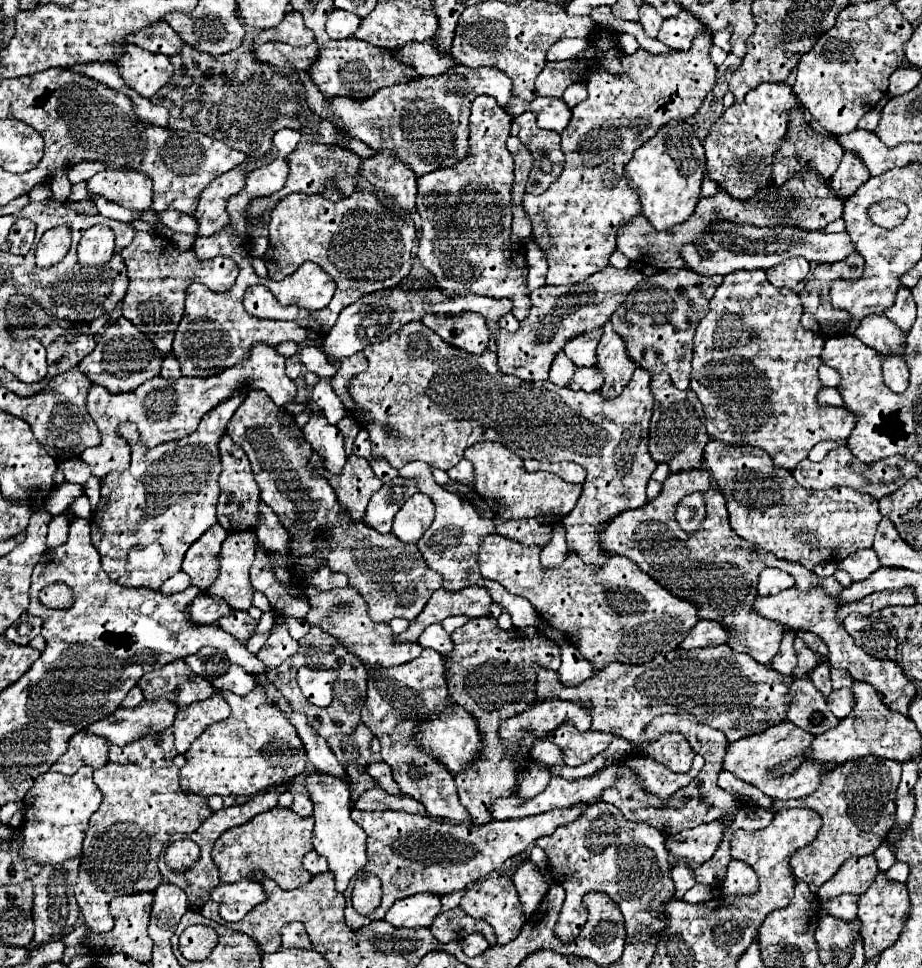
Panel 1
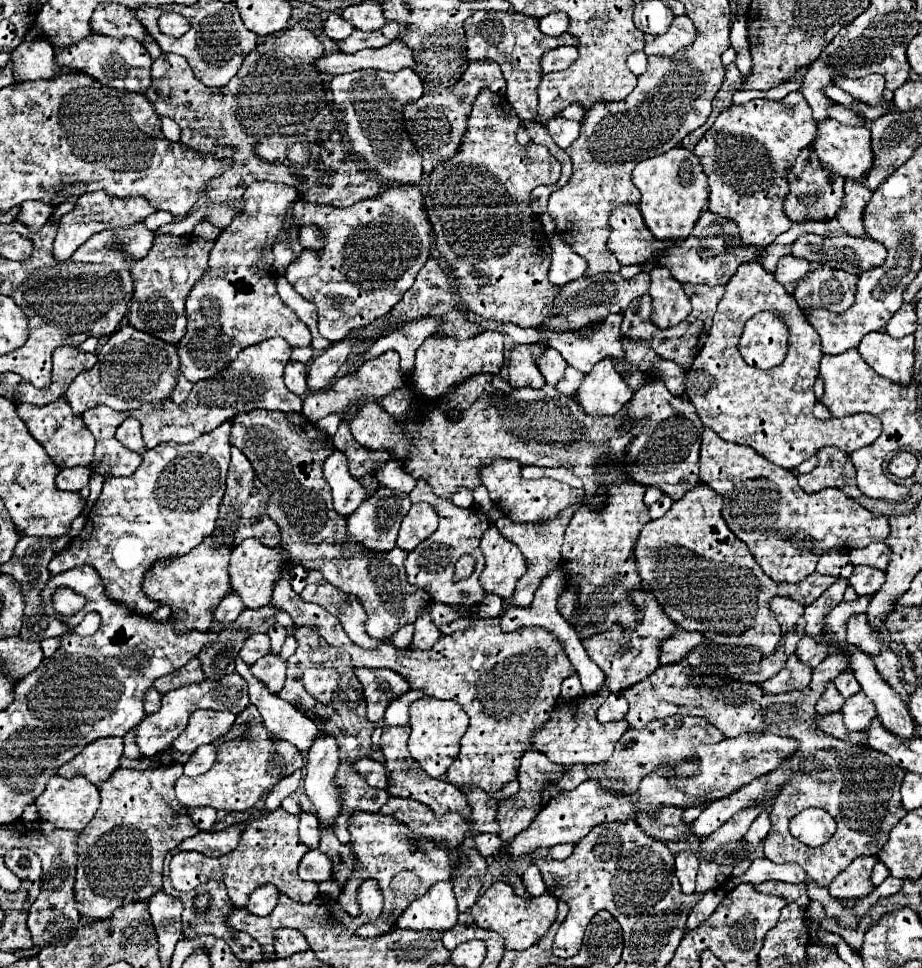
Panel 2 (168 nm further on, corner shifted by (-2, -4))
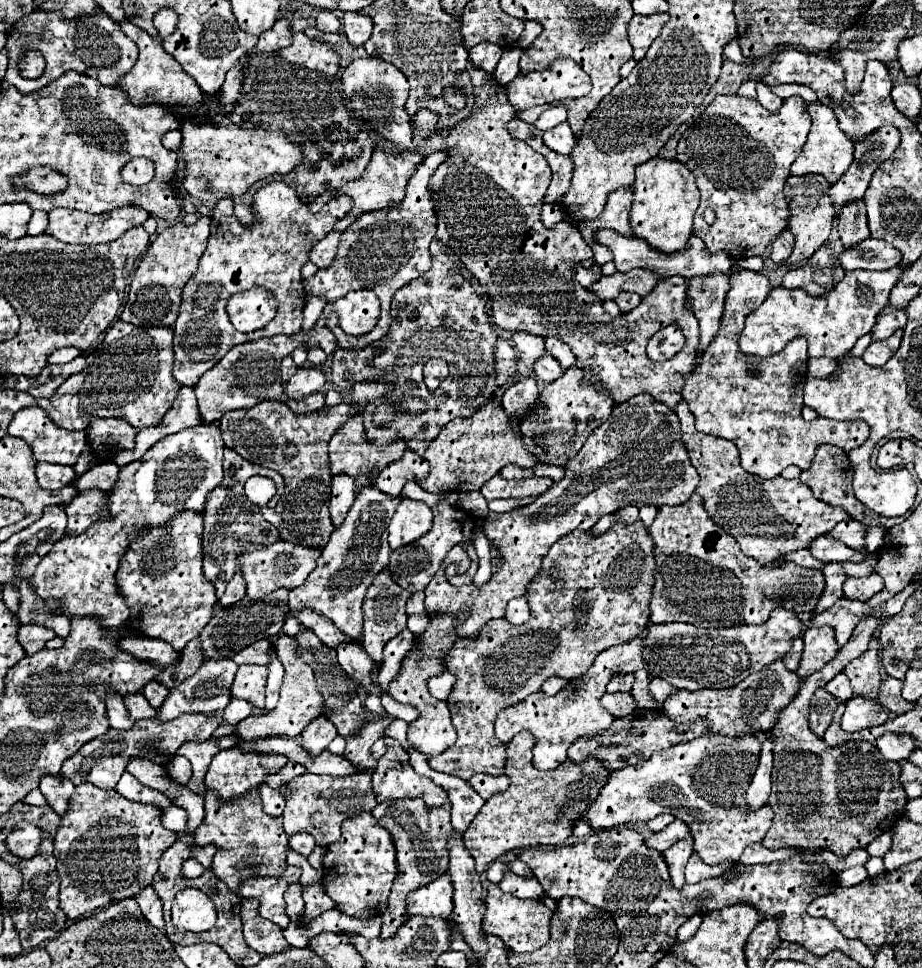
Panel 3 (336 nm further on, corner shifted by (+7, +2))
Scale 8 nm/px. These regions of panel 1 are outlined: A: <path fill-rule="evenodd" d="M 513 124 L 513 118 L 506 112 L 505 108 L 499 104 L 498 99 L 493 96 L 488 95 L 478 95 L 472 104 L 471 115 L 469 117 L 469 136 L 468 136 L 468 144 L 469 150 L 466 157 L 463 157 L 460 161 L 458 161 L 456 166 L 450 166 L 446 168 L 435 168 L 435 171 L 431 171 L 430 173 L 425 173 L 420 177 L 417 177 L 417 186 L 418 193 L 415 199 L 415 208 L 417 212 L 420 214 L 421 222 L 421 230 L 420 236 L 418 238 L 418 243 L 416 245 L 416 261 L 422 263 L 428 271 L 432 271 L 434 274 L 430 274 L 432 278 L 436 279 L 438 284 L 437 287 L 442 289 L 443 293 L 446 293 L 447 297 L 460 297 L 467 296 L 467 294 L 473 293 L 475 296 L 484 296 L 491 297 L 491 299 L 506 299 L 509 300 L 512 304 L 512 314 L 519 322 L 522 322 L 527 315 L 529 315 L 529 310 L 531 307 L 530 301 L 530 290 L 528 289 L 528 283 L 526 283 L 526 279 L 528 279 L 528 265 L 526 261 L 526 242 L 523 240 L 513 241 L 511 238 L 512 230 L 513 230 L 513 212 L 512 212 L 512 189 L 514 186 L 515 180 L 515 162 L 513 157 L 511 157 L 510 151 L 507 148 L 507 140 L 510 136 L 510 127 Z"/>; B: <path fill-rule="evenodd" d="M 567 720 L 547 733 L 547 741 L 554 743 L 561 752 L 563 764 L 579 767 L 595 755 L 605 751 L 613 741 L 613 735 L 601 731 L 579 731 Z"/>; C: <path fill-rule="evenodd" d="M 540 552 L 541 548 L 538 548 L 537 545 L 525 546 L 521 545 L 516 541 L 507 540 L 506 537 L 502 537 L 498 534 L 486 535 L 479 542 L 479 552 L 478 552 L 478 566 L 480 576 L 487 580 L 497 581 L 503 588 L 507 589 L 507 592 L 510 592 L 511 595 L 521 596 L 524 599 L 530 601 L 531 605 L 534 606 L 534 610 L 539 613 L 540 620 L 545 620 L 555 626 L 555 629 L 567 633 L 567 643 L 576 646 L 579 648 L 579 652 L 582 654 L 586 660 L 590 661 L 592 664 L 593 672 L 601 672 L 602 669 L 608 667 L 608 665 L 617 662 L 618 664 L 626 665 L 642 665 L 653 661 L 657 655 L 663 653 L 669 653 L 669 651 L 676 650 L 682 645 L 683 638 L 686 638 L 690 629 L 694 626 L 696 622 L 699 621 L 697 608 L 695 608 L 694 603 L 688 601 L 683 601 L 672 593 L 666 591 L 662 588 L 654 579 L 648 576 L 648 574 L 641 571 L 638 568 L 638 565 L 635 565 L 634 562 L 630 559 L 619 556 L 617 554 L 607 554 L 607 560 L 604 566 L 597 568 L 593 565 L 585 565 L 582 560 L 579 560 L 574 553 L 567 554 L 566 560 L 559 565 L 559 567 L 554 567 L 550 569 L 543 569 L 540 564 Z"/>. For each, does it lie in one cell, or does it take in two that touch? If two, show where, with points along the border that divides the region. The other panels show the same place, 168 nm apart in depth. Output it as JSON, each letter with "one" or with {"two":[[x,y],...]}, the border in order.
{"A":"one","B":"one","C":"one"}

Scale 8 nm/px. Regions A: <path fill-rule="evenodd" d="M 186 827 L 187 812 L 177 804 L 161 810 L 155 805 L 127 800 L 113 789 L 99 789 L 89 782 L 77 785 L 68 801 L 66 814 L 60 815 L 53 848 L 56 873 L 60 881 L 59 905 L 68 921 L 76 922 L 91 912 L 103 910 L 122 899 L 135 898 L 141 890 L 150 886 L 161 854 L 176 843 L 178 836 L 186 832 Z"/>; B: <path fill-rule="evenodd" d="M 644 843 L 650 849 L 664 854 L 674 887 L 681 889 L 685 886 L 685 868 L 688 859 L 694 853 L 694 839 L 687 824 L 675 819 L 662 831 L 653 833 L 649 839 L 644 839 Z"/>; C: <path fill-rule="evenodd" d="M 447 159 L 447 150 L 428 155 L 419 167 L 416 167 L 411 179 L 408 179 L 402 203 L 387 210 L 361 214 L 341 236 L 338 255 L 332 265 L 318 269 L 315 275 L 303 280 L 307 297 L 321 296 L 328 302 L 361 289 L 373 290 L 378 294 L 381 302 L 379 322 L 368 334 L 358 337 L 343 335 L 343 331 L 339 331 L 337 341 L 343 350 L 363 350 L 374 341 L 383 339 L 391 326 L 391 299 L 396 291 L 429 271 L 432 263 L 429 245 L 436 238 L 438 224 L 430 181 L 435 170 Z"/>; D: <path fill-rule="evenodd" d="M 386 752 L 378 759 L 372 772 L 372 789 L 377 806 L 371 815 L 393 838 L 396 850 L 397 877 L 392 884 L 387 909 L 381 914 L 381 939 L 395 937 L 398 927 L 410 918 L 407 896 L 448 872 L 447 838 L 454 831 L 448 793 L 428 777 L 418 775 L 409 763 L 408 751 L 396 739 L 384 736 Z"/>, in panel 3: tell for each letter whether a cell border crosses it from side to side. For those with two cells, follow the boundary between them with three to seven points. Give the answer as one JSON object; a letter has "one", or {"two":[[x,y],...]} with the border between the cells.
{"A":{"two":[[162,810],[160,822],[167,829],[172,830],[178,835]]},"B":{"two":[[689,835],[677,840],[664,853]]},"C":"one","D":{"two":[[448,800],[437,806],[429,806],[420,797],[398,798],[378,803]]}}

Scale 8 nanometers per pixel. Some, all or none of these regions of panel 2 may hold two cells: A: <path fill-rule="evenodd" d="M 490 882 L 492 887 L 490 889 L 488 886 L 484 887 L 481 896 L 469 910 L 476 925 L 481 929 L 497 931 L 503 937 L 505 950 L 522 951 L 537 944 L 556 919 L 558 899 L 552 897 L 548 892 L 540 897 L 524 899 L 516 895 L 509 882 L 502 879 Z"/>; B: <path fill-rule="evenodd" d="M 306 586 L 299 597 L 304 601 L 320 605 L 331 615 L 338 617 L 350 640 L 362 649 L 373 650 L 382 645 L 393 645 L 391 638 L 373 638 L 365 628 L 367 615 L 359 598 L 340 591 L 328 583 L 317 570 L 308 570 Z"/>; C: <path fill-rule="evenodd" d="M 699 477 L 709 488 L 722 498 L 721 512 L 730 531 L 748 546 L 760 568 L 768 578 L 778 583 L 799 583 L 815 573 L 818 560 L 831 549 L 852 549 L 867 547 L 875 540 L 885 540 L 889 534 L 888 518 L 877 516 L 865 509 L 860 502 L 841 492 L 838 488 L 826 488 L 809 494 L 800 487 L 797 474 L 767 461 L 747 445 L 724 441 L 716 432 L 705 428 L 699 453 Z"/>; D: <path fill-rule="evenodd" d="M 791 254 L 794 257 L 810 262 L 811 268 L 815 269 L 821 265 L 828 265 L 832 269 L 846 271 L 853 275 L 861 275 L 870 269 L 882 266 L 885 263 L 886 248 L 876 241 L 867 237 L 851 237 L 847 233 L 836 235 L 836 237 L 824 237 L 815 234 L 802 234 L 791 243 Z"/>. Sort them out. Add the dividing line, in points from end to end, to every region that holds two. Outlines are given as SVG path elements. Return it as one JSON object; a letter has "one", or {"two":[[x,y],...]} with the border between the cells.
{"A":"one","B":"one","C":"one","D":"one"}

